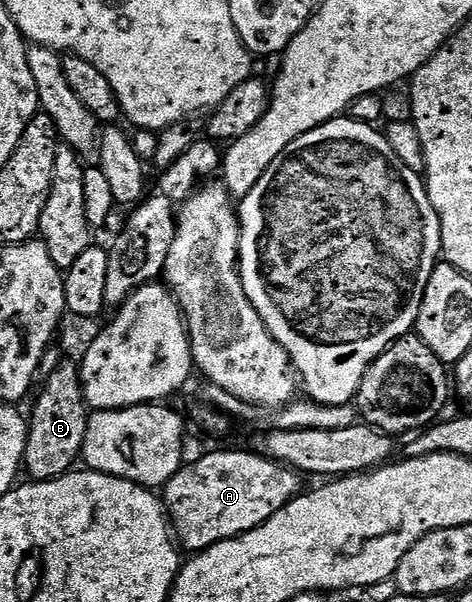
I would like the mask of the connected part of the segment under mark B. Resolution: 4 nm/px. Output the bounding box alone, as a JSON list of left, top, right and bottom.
[23,361,90,481]

